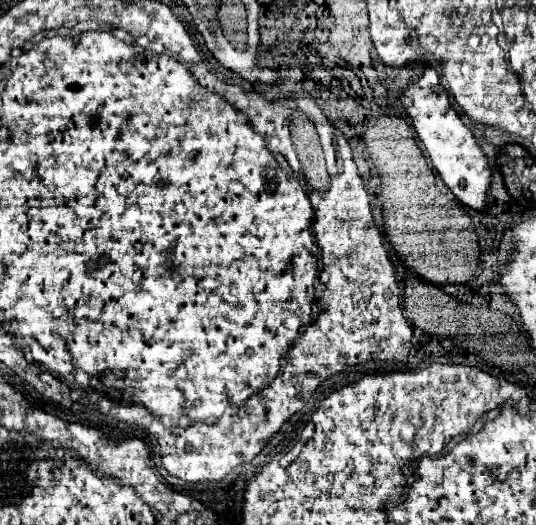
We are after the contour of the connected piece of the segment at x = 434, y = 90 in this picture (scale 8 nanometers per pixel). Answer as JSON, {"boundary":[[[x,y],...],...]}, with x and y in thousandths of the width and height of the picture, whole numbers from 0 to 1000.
{"boundary":[[[795,126],[791,145],[780,149],[769,164],[761,164],[750,175],[746,190],[750,190],[761,221],[769,225],[776,255],[780,255],[784,270],[791,274],[791,282],[795,282],[806,312],[813,316],[821,339],[828,343],[828,350],[847,366],[847,373],[862,389],[869,389],[892,404],[907,404],[910,389],[914,389],[910,366],[918,354],[918,320],[910,312],[907,293],[888,274],[877,244],[858,229],[854,213],[843,206],[843,194],[840,194],[832,171],[825,168],[813,133]]]}

